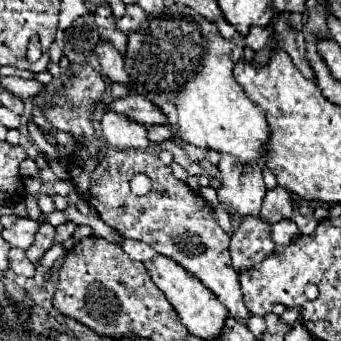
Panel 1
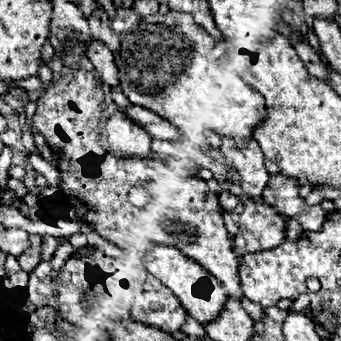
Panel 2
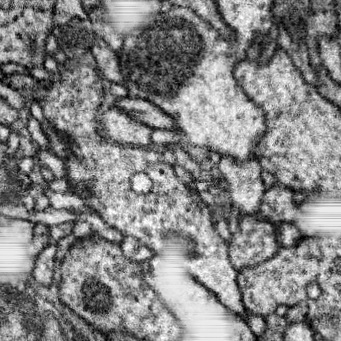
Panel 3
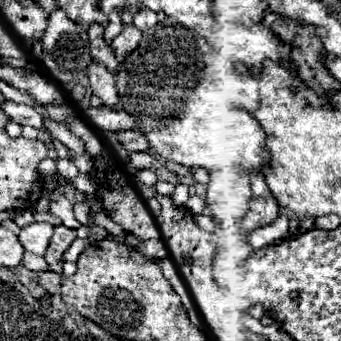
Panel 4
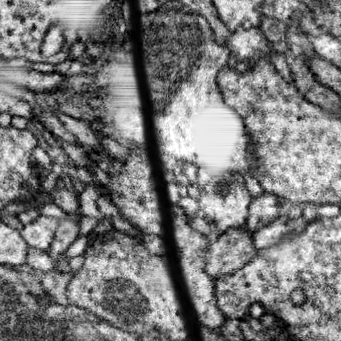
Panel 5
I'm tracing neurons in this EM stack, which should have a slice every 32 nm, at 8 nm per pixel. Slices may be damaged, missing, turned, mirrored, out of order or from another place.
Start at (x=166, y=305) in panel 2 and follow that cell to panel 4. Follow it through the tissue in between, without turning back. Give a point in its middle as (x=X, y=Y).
(x=116, y=287)

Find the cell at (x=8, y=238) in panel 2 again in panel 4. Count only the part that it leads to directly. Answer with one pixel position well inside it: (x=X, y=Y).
(x=35, y=239)

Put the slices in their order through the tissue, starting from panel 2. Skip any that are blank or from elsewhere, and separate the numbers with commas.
2, 3, 1, 5, 4

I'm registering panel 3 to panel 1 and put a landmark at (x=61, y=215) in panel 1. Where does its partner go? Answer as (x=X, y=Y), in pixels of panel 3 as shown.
(x=60, y=214)

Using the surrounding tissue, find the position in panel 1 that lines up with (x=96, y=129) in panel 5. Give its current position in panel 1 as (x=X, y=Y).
(x=83, y=138)

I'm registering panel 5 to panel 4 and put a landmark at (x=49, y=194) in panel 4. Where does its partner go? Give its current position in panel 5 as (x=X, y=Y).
(x=52, y=186)

